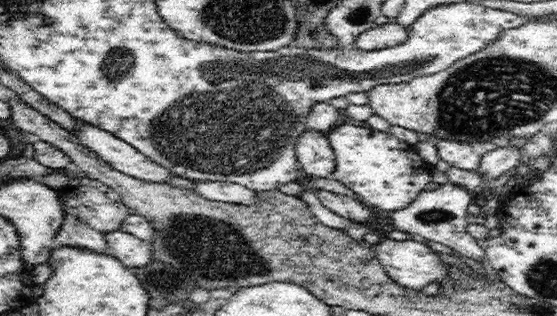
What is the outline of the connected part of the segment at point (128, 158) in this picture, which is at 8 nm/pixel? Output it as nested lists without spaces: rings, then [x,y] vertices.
[[[76,120],[77,138],[99,158],[109,163],[115,170],[123,171],[133,178],[147,182],[167,182],[173,174],[148,156],[139,152],[133,145],[118,139],[97,125]]]

